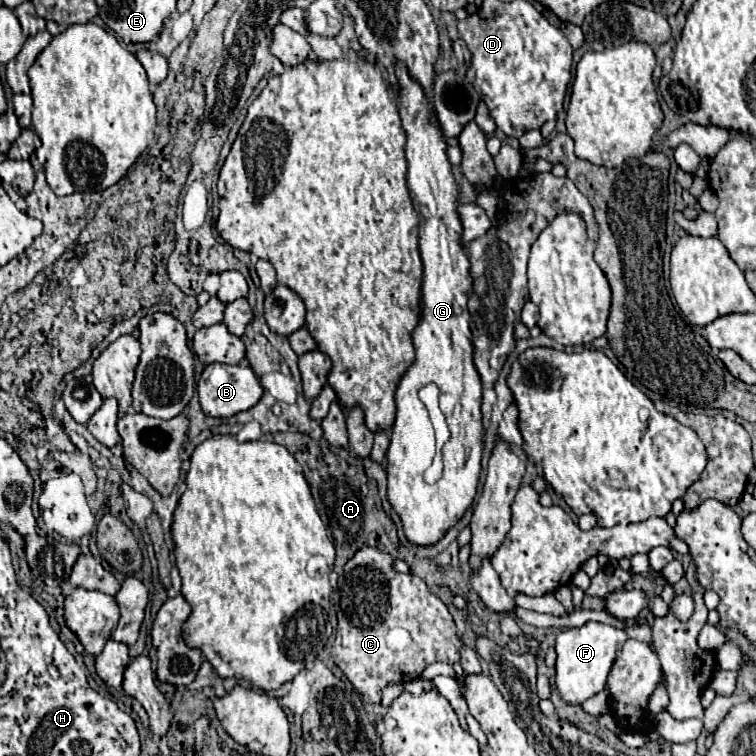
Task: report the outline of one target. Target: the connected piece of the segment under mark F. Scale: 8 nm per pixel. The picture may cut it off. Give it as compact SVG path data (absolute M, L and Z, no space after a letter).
M586 622L580 628L564 628L556 638L556 684L562 698L570 704L582 704L606 686L606 678L618 656L618 644L626 640L620 628L602 622Z

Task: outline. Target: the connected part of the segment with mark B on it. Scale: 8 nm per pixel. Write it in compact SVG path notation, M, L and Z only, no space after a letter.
M208 364L198 382L198 396L200 396L200 404L206 416L218 416L218 418L234 416L258 404L262 394L264 394L264 388L260 384L260 378L248 364L236 364L236 366Z

